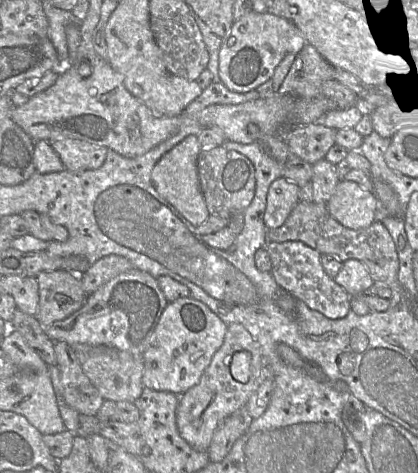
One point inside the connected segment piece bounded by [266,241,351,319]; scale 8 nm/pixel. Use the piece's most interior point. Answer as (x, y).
(297, 269)

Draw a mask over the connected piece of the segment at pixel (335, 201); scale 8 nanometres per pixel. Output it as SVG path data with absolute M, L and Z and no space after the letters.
M340 180L327 202L333 218L350 229L366 229L378 221L379 201L373 192L358 183Z

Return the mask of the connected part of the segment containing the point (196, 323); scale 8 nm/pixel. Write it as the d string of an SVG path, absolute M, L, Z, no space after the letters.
M182 298L165 307L151 341L142 355L145 388L176 395L194 387L224 343L228 326L204 303Z

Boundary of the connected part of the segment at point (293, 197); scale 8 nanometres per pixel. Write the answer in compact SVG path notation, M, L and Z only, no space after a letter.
M285 179L275 180L267 194L264 212L264 224L268 230L281 227L291 214L299 200L300 188L297 184Z

